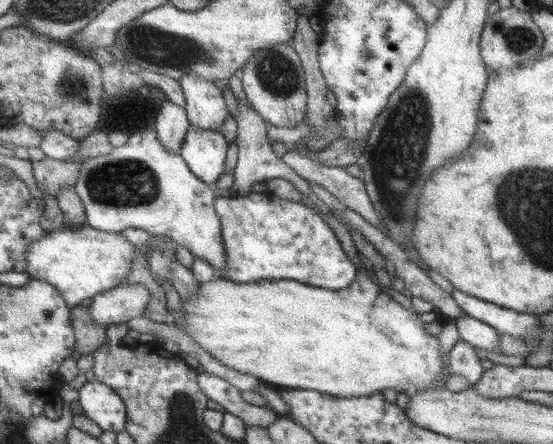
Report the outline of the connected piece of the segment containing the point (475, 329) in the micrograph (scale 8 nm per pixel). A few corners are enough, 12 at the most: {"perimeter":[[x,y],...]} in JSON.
{"perimeter":[[466,314],[455,320],[459,338],[501,354],[499,334]]}

